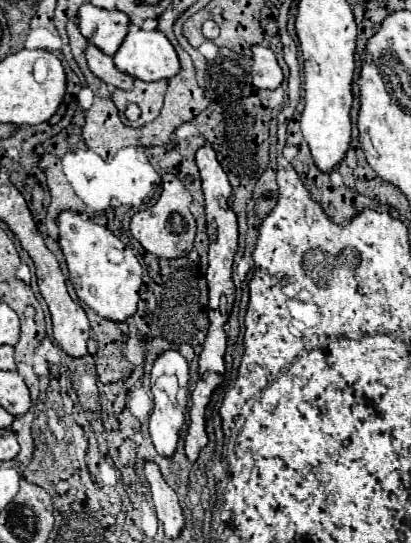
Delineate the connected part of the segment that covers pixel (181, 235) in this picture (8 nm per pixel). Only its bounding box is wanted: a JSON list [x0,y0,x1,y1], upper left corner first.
[130,173,196,259]

